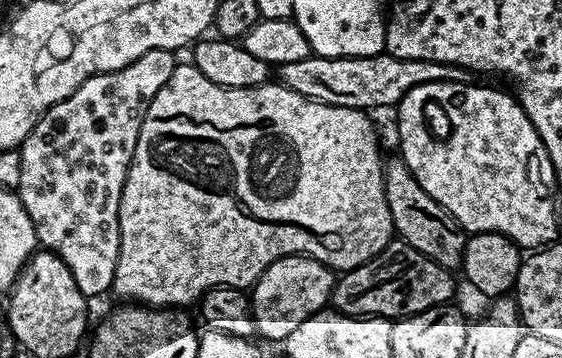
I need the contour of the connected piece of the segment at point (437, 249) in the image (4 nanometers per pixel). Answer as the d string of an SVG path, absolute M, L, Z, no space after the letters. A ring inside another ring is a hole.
M394 158L384 165L385 173L385 197L387 206L391 210L394 233L405 243L411 245L419 254L431 258L435 263L442 264L450 270L460 269L461 255L465 253L466 233L460 222L450 214L423 186L419 186L417 179L409 172L405 161Z

